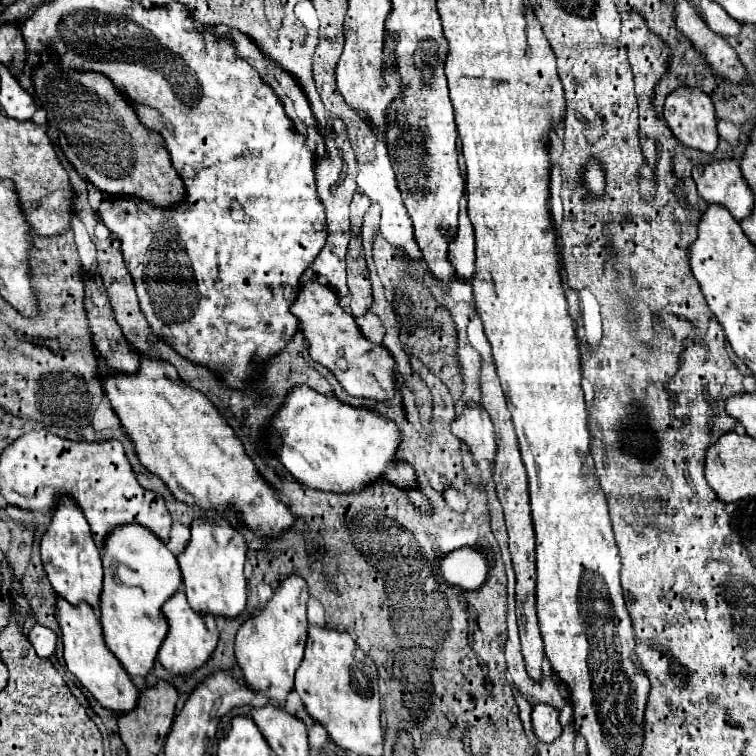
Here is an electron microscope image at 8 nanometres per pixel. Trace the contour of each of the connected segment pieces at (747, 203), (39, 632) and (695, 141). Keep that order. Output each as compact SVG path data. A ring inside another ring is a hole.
M732 159L698 165L694 167L692 177L696 181L698 195L706 205L722 205L736 221L750 217L754 197L740 173L740 167Z
M34 625L28 633L28 639L40 657L50 657L56 649L56 633L44 625Z
M680 87L676 89L664 105L664 119L670 127L670 131L674 133L674 137L692 149L704 151L704 153L714 153L718 147L718 131L716 131L716 113L714 113L714 105L710 101L710 97L706 93L702 93L700 89L694 87Z

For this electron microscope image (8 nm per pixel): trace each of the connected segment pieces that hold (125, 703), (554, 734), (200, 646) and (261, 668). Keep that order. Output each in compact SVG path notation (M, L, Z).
M56 599L56 621L62 631L62 643L64 643L64 661L70 673L96 697L100 705L106 709L112 709L114 713L126 713L128 709L134 709L138 699L138 687L134 685L132 677L126 673L126 669L120 665L120 661L110 653L110 649L104 645L104 639L100 637L100 621L94 609L88 603L72 605L66 599Z
M536 705L532 711L532 727L538 741L552 743L560 737L562 727L558 723L558 711L550 705Z
M180 589L174 597L170 597L164 607L162 613L168 621L168 635L158 651L158 661L172 673L182 673L188 675L194 669L202 667L206 663L206 659L212 655L212 651L216 649L218 643L218 629L216 629L216 621L214 615L210 613L196 613L188 601L184 591Z
M288 575L274 589L272 599L262 607L262 611L258 615L250 615L236 633L236 661L244 679L254 691L264 693L268 701L286 701L286 695L294 685L294 671L304 657L306 645L306 601L306 581L300 575Z

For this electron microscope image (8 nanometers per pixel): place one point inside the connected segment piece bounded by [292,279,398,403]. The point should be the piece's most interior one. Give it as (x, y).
(366, 370)

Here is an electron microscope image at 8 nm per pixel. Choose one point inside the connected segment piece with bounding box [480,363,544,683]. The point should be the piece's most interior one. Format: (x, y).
(511, 482)

